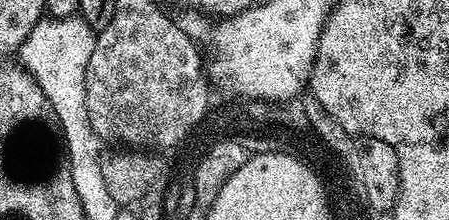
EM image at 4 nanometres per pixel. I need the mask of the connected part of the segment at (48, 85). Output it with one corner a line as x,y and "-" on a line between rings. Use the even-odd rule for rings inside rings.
42,17
19,50
20,66
32,75
57,115
68,159
93,159
93,147
102,148
102,140
93,143
97,134
87,117
85,100
87,61
91,61
96,40
97,35
85,19

